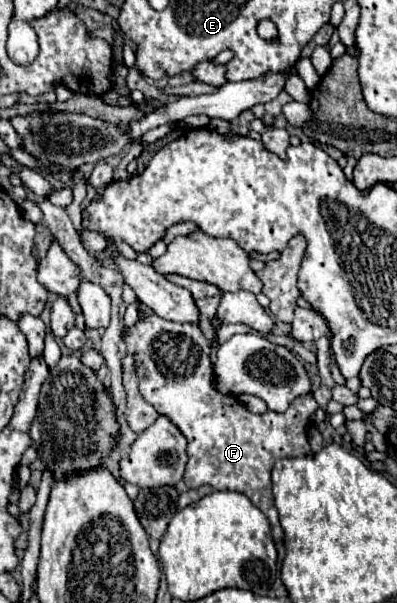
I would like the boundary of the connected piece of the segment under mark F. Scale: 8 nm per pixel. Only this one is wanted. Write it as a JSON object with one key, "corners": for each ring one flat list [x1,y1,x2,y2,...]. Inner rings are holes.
{"corners":[[142,305,142,317,138,317,136,325,126,327,122,325,122,343,124,353,132,353,136,357,136,377,140,395,160,413,172,419,172,423,182,431,188,439,188,463,184,473,184,483,188,489,198,489,200,485,210,485,216,491,238,491,246,495,266,517,272,527,272,537,282,537,282,527,278,521,278,511,272,497,272,483,270,471,276,459,280,457,302,457,310,453,308,443,308,429,310,429,310,415,318,409,312,395,296,397,292,405,284,413,268,411,264,415,250,413,236,397,222,395,214,389,214,365,210,361,210,343,200,331,198,325,192,323,176,323,160,319,148,307]]}

